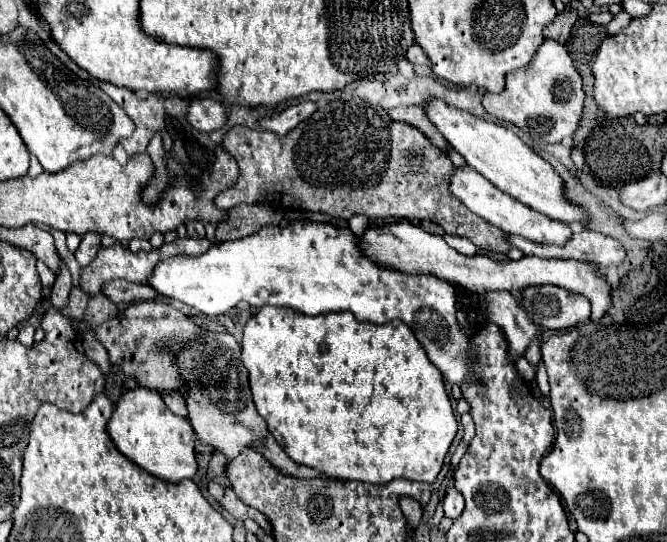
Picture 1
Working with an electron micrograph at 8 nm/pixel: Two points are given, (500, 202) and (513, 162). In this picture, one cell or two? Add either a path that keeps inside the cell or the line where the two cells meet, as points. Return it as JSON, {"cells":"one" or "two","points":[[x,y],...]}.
{"cells":"two","points":[[481,174],[491,184],[497,186],[499,190],[505,191],[510,197],[516,198],[519,202],[528,206]]}

